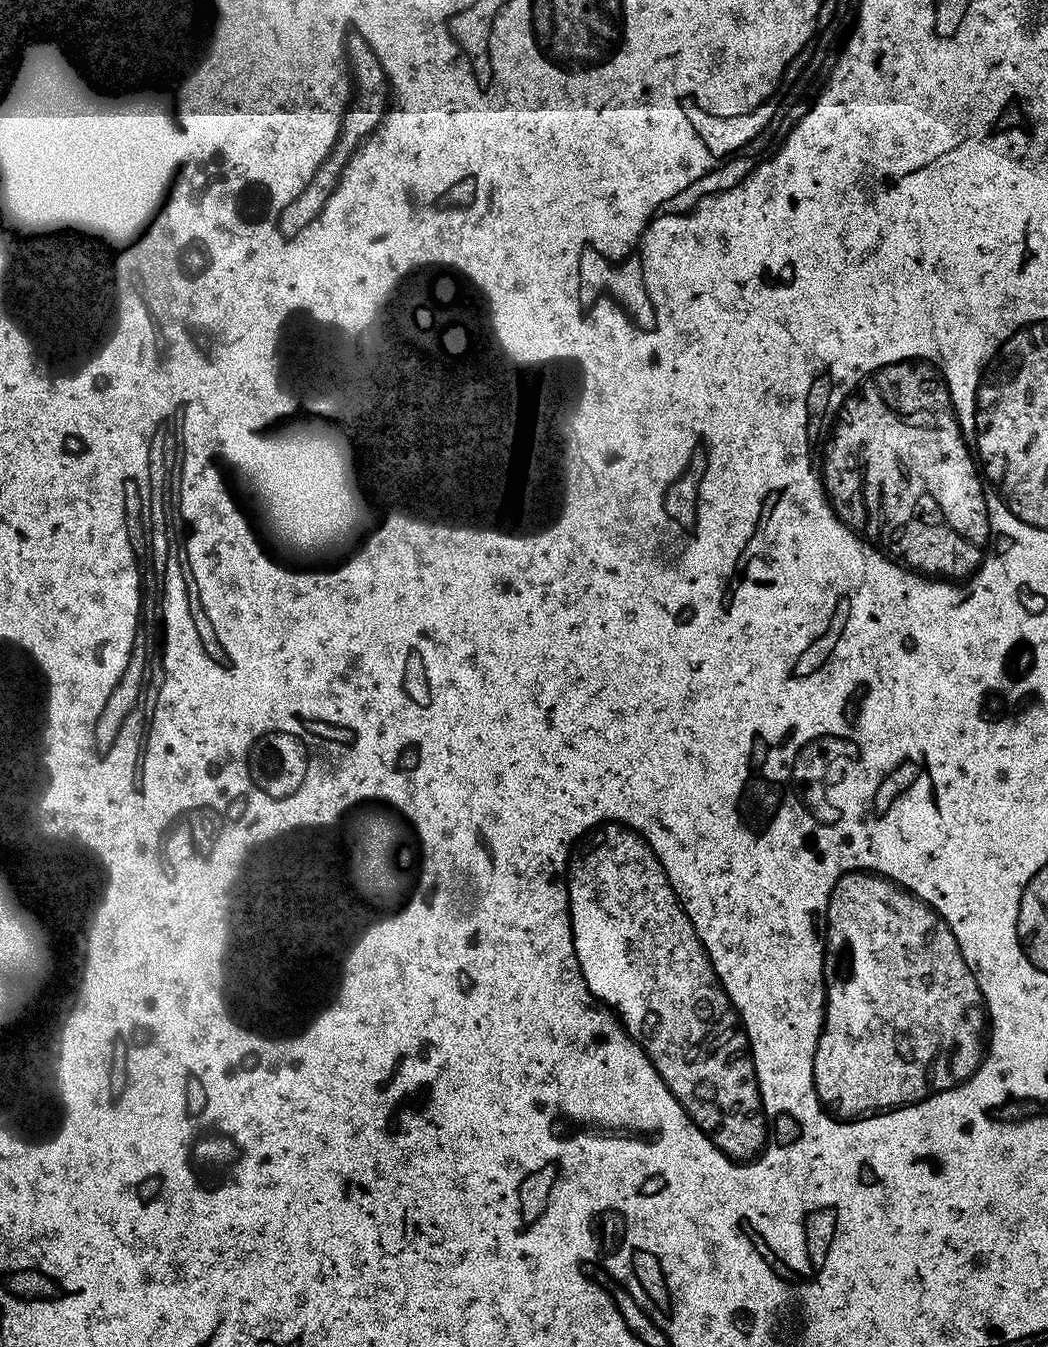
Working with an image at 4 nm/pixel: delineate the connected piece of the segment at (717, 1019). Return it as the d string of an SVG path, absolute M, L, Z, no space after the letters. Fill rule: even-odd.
M604 816L604 820L596 820L596 824L588 824L584 832L576 832L572 836L572 844L564 852L564 872L560 872L560 880L564 880L564 908L568 908L568 940L572 940L572 961L576 963L576 972L580 972L580 980L584 980L584 992L592 996L592 1004L600 1004L612 1020L616 1020L616 1028L624 1032L628 1044L648 1060L648 1068L656 1075L656 1080L668 1092L672 1104L684 1112L684 1120L732 1164L732 1168L752 1168L752 1164L760 1164L764 1156L768 1156L768 1148L772 1148L774 1122L768 1113L768 1104L764 1104L764 1088L760 1085L760 1068L756 1068L756 1048L752 1048L752 1032L748 1032L748 1020L744 1020L744 1012L740 1012L740 1004L732 1000L732 992L728 992L728 984L724 984L724 976L720 976L720 968L716 968L716 960L712 960L712 952L708 952L708 944L704 944L704 936L700 936L700 928L696 928L696 920L692 920L692 912L684 908L684 900L680 900L680 892L676 892L676 884L672 884L672 876L668 876L668 867L660 860L660 852L656 852L656 844L648 840L645 832L640 832L636 824L628 824L628 820L616 820L616 816Z

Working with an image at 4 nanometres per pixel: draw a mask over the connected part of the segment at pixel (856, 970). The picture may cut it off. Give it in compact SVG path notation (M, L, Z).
M844 868L832 880L832 888L828 888L824 900L824 916L820 919L820 1024L816 1024L816 1040L812 1040L812 1064L810 1066L810 1082L812 1096L816 1096L816 1108L820 1108L820 1116L824 1120L832 1120L832 1124L869 1124L872 1120L884 1120L884 1116L896 1116L896 1112L908 1112L908 1108L920 1108L920 1104L928 1104L940 1096L948 1096L948 1092L960 1092L964 1084L972 1084L984 1064L988 1064L988 1056L992 1056L992 1040L996 1040L996 1016L992 1016L992 1003L988 1001L988 992L984 992L984 984L980 984L980 975L968 956L964 956L964 947L960 944L960 936L956 936L956 928L952 928L948 916L932 904L932 900L924 900L916 888L908 888L904 880L896 880L896 876L888 876L888 872L880 872L880 868Z

